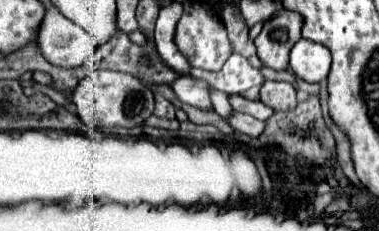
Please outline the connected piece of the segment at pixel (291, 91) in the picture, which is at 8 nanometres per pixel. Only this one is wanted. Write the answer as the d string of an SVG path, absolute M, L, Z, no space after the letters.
M265 81L261 85L261 101L275 111L291 111L297 107L297 91L291 83Z

